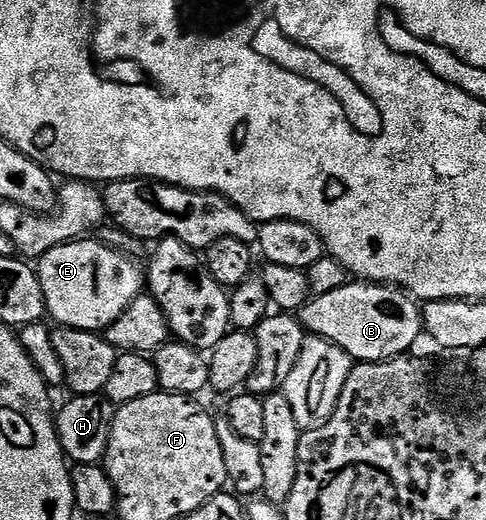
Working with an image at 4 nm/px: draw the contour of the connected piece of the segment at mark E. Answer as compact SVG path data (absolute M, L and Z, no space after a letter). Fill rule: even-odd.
M97 238L60 244L36 261L39 286L43 286L45 310L50 321L62 328L100 333L125 313L127 306L143 292L143 268L124 252L108 248ZM93 239L93 240L89 240Z

